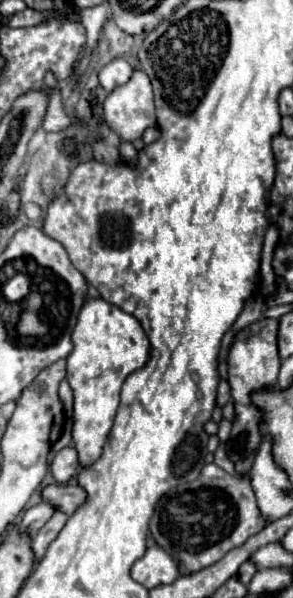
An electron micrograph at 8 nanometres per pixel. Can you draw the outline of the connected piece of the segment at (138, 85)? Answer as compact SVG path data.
M134 69L128 83L118 85L104 101L104 119L124 141L142 137L144 129L156 125L154 93L142 69Z

